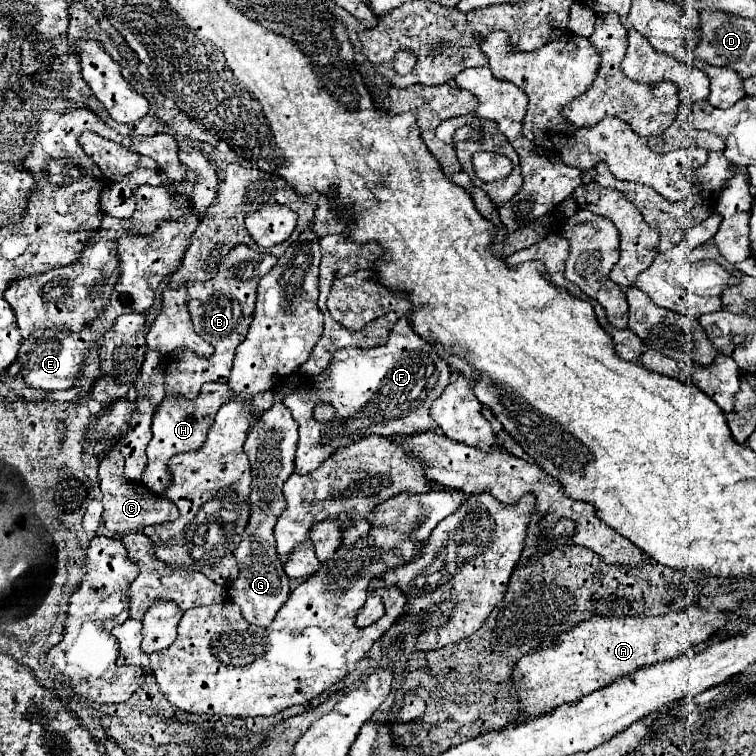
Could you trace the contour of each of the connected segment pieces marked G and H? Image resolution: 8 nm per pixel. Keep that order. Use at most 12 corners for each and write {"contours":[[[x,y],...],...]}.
{"contours":[[[296,377],[248,431],[250,521],[228,597],[268,627],[290,595],[272,527],[294,471]],[[226,383],[196,399],[164,399],[152,421],[142,485],[170,487],[168,459],[204,445]]]}

